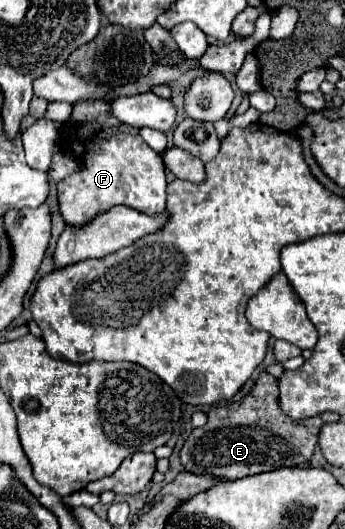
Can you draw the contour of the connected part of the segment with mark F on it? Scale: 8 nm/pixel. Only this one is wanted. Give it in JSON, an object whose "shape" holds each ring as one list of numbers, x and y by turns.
{"shape":[[72,128,60,132,60,146,78,158,78,170,58,182,60,216,68,226,84,226,100,212,118,204,132,206,146,214,160,214,166,208,166,168,162,156,140,136,116,134,112,138,82,138,78,130]]}

